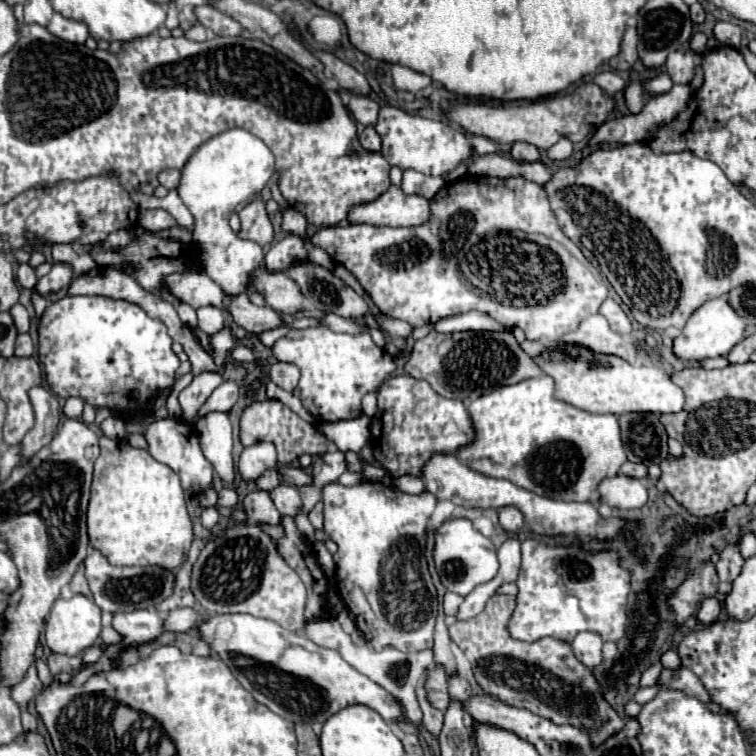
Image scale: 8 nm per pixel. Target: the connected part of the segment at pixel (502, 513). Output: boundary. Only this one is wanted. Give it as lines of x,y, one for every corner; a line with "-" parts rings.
501,507
501,509
497,509
497,513
499,513
501,527
509,533
517,533
525,523
525,517
517,507

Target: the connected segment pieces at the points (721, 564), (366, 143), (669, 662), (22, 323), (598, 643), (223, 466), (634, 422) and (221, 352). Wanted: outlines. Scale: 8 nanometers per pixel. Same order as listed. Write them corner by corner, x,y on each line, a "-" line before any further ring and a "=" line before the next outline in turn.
729,545
721,551
719,561
715,563
715,569
717,569
717,575
719,575
719,593
721,595
727,595
731,591
731,585
737,579
737,575
741,573
743,563
745,563
745,559
741,557
739,547
=
365,127
365,131
359,135
359,141
367,151
381,151
381,137
373,127
=
669,649
669,651
661,657
661,663
663,663
665,669
671,669
671,671
675,671
677,667
681,667
681,659
679,659
677,651
673,651
673,649
=
13,305
11,307
11,315
15,319
15,325
17,325
17,331
19,333
27,333
29,331
29,315
25,311
23,305
=
583,631
583,633
579,633
579,635
573,639
571,647
573,647
575,657
577,657
583,665
587,665
589,669
595,669
595,667
601,663
601,659
603,659
603,657
601,657
603,639
601,639
601,635
597,635
597,633
593,633
593,631
=
217,411
207,413
195,423
195,429
199,435
201,451
211,461
217,475
225,483
233,483
235,481
235,469
231,459
233,435
231,435
231,421
227,413
217,413
=
625,413
619,415
621,439
627,459
633,463
653,465
667,459
667,433
657,413
=
225,325
215,335
209,337
209,349
211,349
213,361
215,361
217,367
223,367
225,365
227,357
233,351
233,345
235,345
235,337
233,337
233,331
231,331
229,325

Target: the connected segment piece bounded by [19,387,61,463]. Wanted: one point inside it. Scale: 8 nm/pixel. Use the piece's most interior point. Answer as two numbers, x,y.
47,410

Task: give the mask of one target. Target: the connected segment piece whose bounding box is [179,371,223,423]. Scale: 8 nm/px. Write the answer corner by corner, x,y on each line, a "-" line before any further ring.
201,373
197,375
181,393
179,393
179,405
183,409
183,419
189,423
197,421
199,407
207,401
207,397
223,383
221,373

